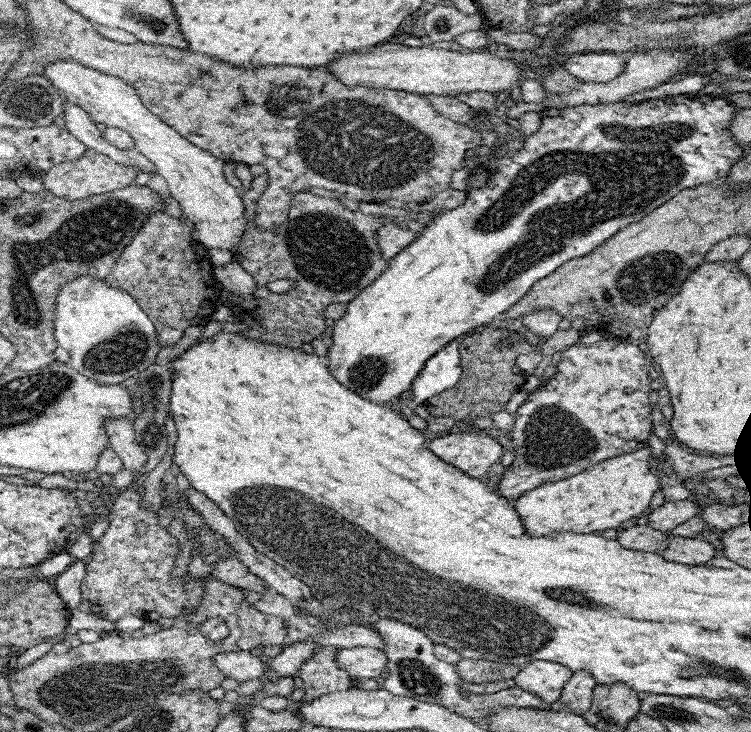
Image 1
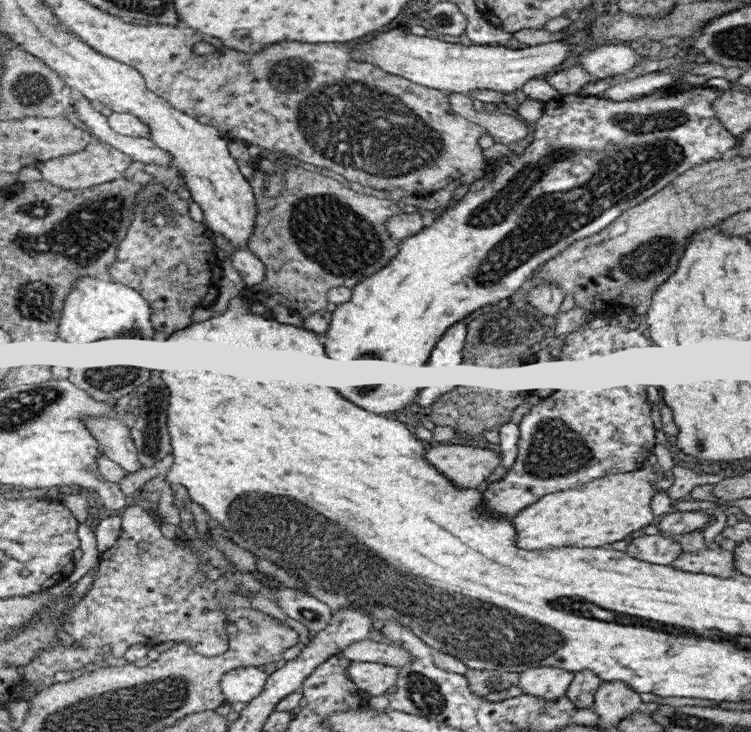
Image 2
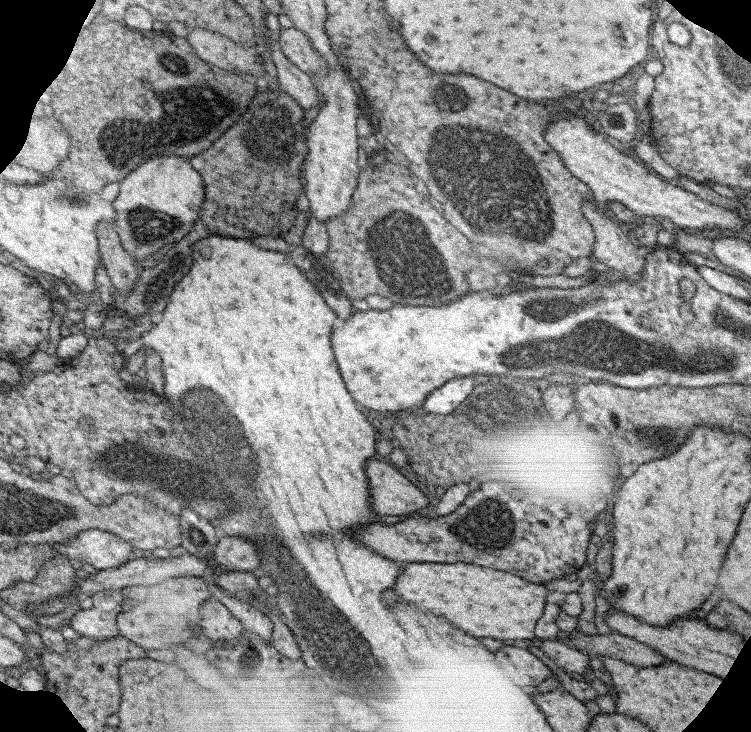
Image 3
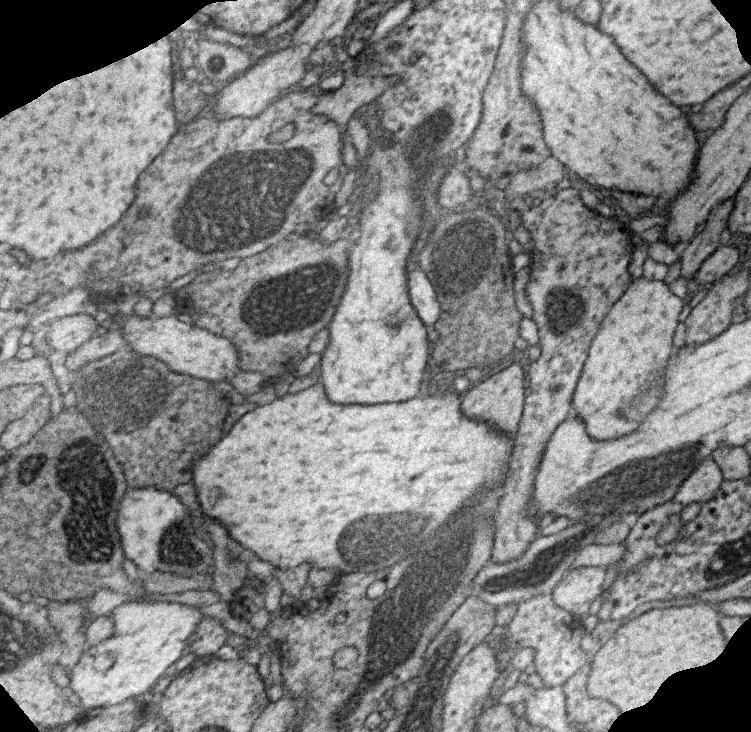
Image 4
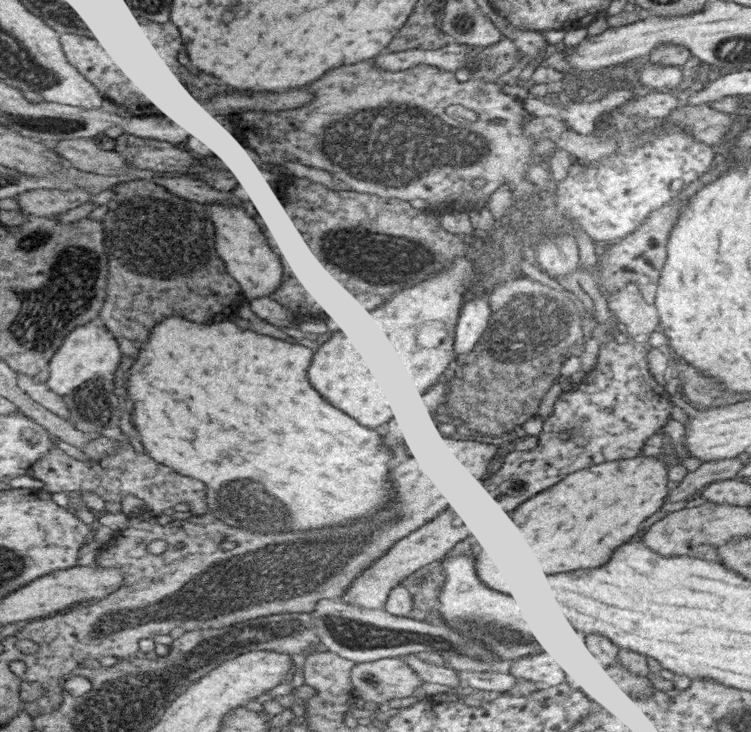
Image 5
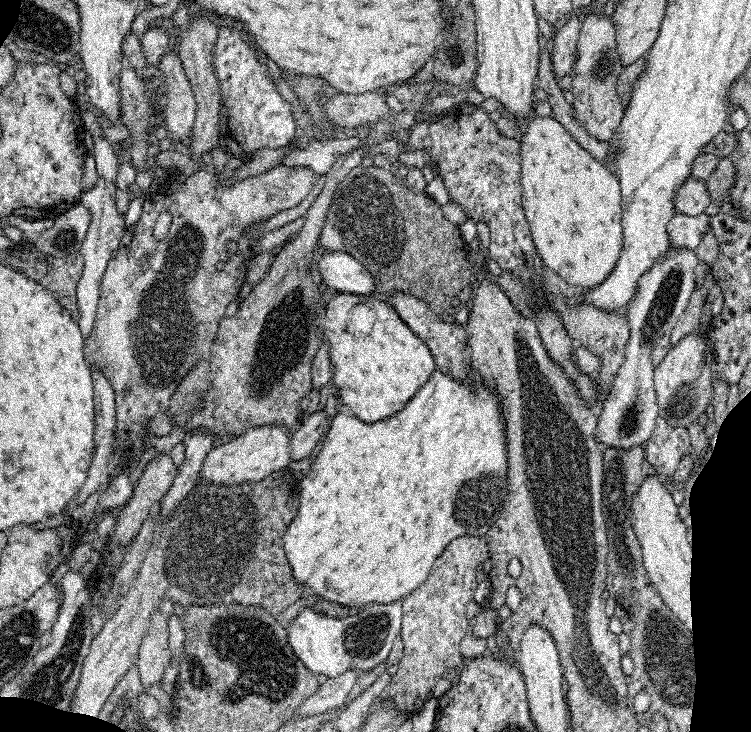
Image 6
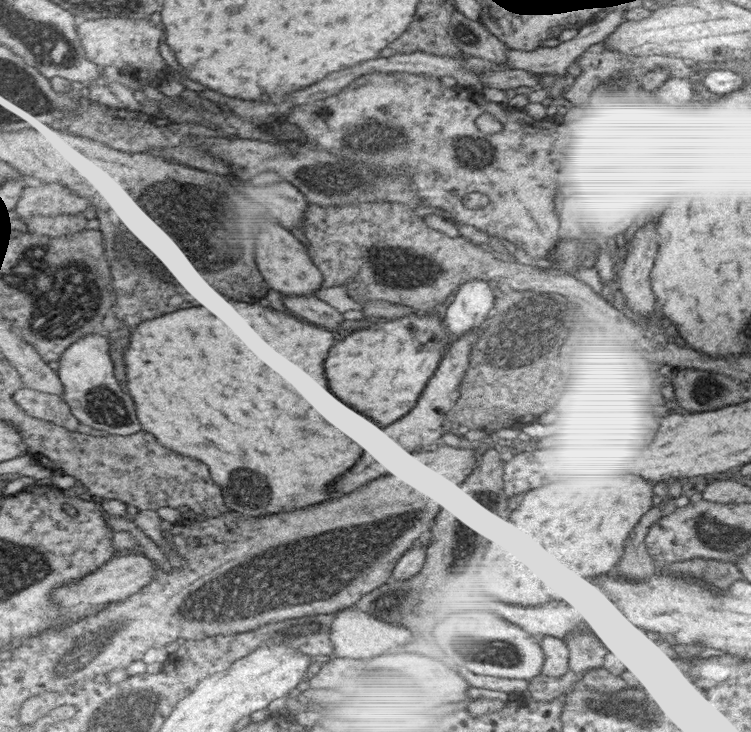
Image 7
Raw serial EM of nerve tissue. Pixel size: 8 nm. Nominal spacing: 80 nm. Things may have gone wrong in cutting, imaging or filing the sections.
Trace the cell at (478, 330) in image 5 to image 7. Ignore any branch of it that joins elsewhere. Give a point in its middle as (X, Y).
(469, 309)

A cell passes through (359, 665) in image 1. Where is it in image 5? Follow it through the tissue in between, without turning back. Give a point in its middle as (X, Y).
(390, 678)

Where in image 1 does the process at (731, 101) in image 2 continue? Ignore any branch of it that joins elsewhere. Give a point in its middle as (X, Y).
(748, 124)

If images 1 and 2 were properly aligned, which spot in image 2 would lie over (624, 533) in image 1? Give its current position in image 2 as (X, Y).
(624, 543)

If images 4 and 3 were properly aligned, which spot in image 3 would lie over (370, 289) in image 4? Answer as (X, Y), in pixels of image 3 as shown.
(447, 337)

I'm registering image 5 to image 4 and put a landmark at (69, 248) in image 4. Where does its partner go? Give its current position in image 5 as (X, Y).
(224, 73)

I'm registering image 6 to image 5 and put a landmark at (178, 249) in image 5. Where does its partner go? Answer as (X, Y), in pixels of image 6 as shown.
(223, 531)

